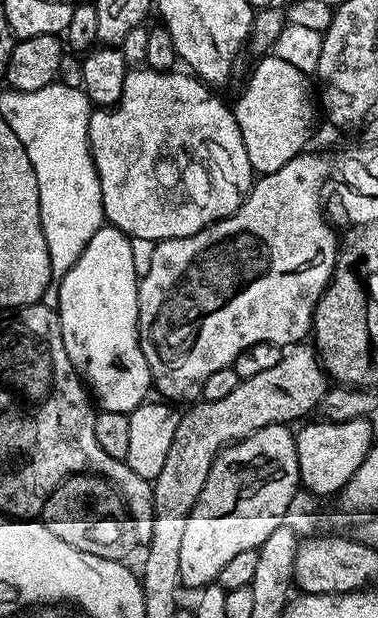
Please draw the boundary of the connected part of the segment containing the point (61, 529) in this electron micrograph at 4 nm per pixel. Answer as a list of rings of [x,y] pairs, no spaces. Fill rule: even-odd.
[[[70,474],[45,500],[41,521],[53,536],[61,536],[65,544],[73,544],[73,548],[81,548],[81,552],[88,551],[93,556],[106,558],[122,540],[123,529],[126,526],[128,529],[129,515],[119,493],[104,478],[97,474]]]

